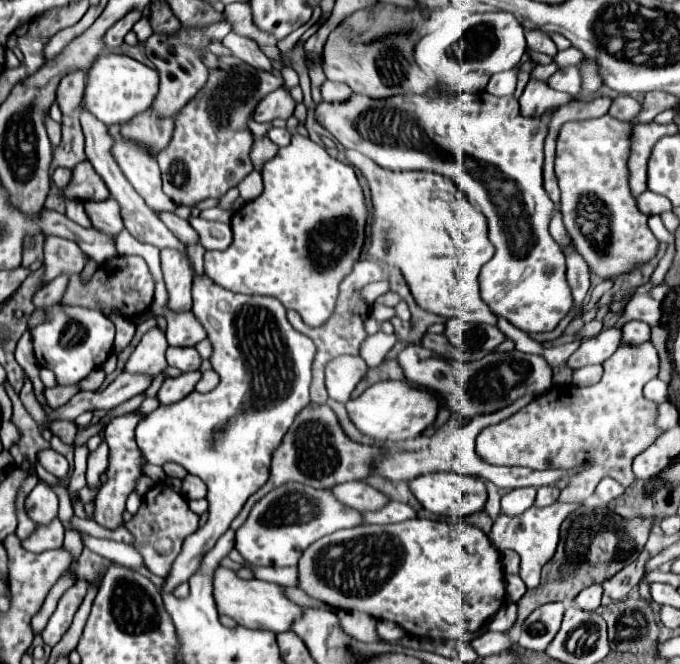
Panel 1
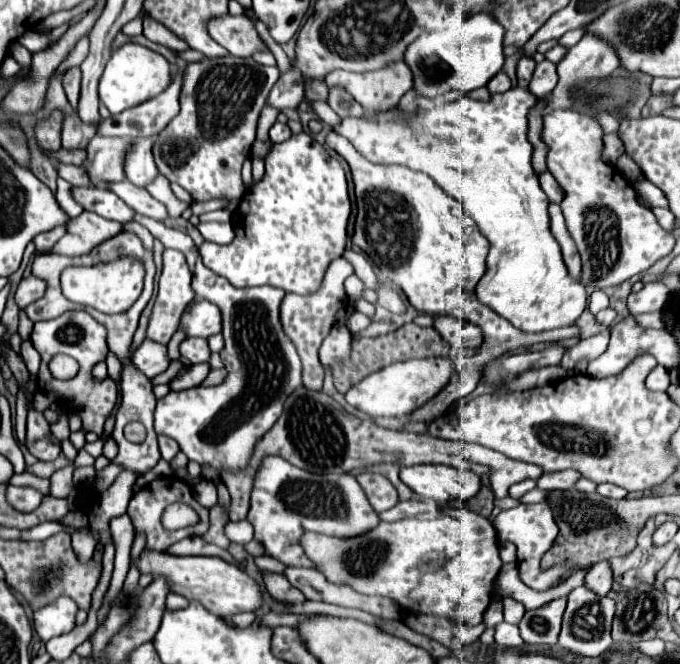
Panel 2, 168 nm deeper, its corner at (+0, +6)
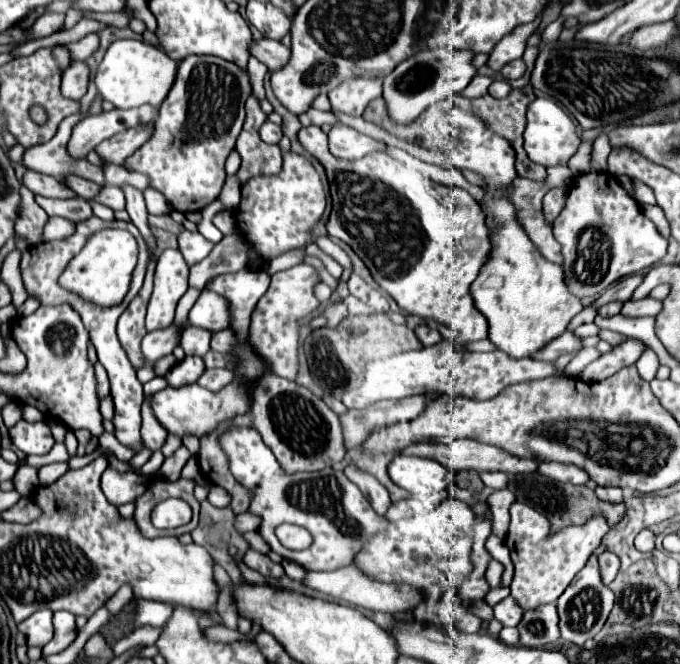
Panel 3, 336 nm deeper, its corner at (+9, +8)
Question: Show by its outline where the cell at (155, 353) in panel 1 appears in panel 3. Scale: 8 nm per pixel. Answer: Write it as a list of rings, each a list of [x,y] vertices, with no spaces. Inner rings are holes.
[[[166,249],[158,257],[154,271],[154,291],[148,303],[146,329],[156,331],[170,327],[174,309],[188,289],[188,265],[178,249]]]

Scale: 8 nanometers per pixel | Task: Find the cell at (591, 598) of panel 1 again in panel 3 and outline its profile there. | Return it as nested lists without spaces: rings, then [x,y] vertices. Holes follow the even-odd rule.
[[[604,551],[604,553],[598,557],[598,561],[600,561],[600,577],[602,577],[602,581],[604,581],[606,585],[610,585],[610,583],[614,581],[614,577],[616,577],[618,569],[620,569],[620,561],[618,561],[618,557],[612,555],[610,551]]]

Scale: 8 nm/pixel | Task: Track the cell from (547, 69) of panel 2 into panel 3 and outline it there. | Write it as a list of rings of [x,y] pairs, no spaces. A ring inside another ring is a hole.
[[[516,59],[516,61],[508,63],[508,67],[504,67],[504,71],[502,71],[502,75],[504,75],[508,81],[520,79],[524,73],[526,73],[526,65],[524,65],[522,59]]]

